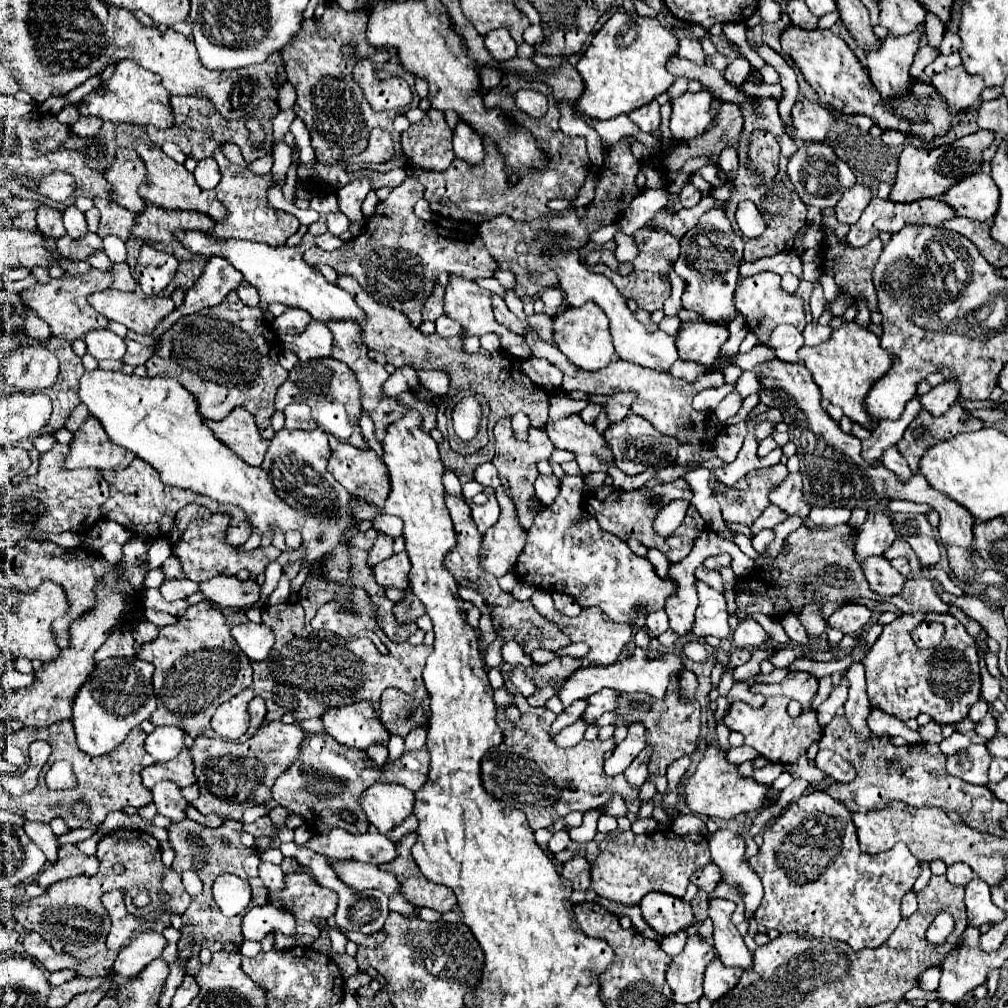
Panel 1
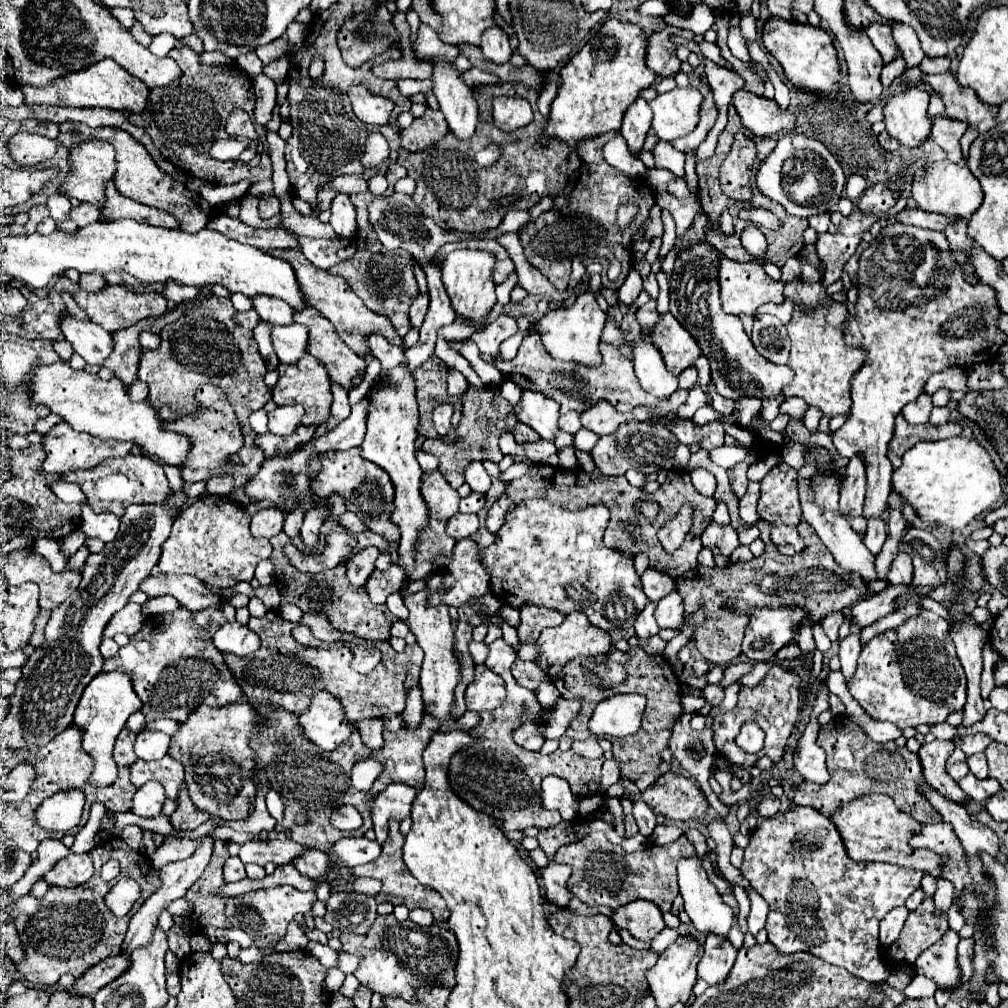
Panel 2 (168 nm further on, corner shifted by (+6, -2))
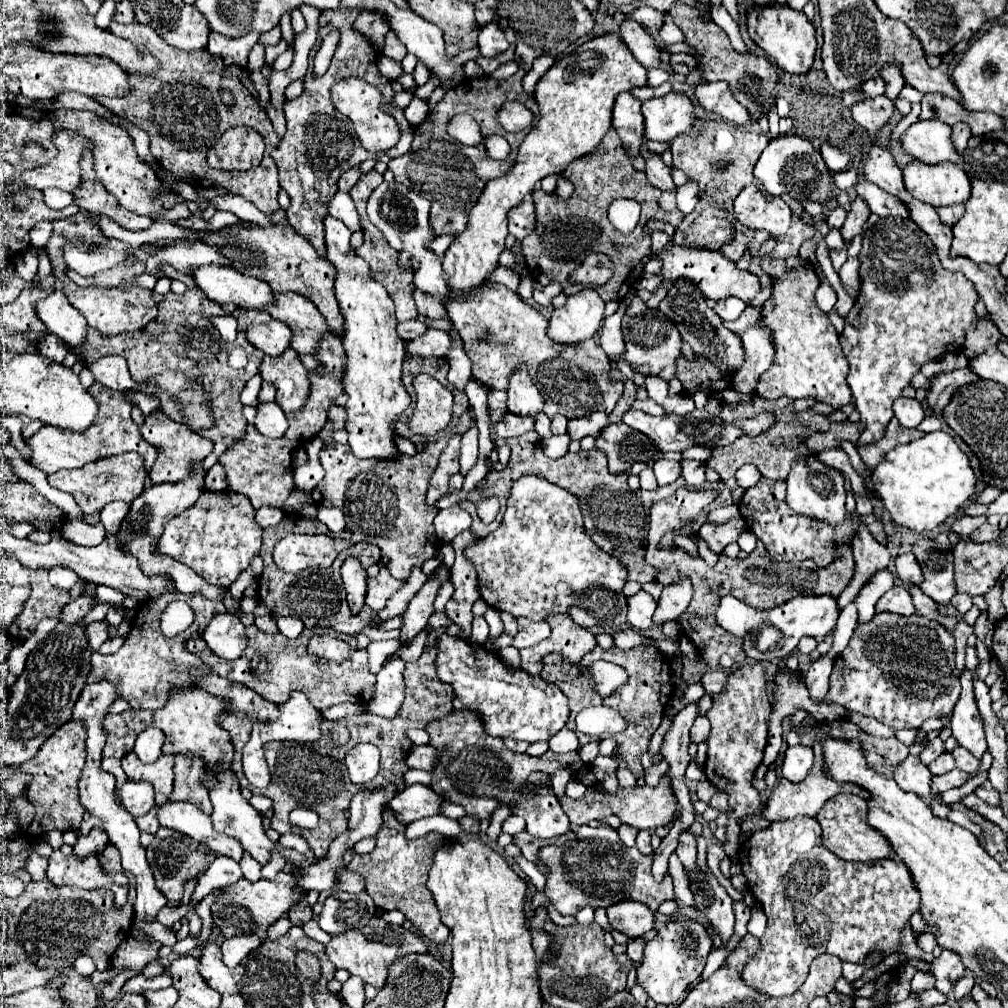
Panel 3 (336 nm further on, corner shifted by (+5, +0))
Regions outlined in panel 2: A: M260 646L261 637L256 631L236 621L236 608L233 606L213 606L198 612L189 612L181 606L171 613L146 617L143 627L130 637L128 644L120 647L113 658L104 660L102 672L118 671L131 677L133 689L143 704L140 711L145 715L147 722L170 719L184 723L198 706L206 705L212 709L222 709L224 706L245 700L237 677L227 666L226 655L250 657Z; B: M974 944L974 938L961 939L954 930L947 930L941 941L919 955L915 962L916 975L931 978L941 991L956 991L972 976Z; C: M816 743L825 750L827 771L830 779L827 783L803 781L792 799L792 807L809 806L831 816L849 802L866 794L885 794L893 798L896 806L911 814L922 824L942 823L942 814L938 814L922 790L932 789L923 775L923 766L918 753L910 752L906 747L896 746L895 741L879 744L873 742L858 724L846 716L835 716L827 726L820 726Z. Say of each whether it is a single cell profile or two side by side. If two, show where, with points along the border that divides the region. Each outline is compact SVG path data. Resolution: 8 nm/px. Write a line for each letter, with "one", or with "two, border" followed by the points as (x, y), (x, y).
A: two, border (235, 621), (226, 621), (211, 638), (212, 643), (225, 655)
B: two, border (962, 939), (956, 946), (956, 960), (959, 963), (964, 982)
C: one

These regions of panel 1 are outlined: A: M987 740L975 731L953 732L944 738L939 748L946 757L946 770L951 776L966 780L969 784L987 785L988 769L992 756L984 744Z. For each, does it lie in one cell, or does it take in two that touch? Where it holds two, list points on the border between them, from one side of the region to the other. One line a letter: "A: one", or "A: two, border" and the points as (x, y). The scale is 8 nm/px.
A: two, border (983, 745), (981, 743), (974, 743), (947, 756)

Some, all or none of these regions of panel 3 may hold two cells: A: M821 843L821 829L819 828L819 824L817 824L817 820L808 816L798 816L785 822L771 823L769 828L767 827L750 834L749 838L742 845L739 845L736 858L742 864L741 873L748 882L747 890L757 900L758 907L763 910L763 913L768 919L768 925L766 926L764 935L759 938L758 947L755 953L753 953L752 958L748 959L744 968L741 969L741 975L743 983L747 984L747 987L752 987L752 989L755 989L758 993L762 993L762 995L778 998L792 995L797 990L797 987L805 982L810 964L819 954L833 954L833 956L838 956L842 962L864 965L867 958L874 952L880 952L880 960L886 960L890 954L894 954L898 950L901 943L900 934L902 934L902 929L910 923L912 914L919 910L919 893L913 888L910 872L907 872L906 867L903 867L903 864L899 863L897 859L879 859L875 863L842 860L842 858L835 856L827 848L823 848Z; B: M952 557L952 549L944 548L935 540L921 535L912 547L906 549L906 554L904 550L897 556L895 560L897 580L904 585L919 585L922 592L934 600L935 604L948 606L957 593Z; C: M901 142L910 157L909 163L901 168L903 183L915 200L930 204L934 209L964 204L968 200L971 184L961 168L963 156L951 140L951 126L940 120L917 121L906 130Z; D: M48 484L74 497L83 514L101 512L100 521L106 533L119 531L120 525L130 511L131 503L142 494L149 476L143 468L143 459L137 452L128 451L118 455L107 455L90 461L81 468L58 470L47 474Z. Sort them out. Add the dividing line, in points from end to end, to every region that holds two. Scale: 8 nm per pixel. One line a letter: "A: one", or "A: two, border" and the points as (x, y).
A: one
B: two, border (909, 549), (915, 556), (923, 575), (923, 579), (918, 584)
C: two, border (910, 158), (919, 159), (929, 164), (941, 162), (960, 164)
D: two, border (130, 503), (128, 501), (113, 500), (101, 511)

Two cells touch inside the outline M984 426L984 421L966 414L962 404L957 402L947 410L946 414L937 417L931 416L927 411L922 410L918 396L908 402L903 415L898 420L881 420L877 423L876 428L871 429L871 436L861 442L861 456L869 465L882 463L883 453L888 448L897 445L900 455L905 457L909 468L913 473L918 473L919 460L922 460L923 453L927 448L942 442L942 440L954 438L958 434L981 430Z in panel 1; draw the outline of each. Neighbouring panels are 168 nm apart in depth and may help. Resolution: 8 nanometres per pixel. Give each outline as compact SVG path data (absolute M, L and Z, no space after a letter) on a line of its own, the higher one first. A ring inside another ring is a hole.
M919 396L909 401L898 420L881 420L871 429L871 436L861 442L861 456L869 465L882 463L883 453L896 446L903 438L905 429L911 425L915 416L922 411Z
M956 402L946 414L937 417L922 410L905 429L897 447L913 473L918 473L919 460L927 448L958 434L981 430L984 426L984 421L966 414L961 403Z

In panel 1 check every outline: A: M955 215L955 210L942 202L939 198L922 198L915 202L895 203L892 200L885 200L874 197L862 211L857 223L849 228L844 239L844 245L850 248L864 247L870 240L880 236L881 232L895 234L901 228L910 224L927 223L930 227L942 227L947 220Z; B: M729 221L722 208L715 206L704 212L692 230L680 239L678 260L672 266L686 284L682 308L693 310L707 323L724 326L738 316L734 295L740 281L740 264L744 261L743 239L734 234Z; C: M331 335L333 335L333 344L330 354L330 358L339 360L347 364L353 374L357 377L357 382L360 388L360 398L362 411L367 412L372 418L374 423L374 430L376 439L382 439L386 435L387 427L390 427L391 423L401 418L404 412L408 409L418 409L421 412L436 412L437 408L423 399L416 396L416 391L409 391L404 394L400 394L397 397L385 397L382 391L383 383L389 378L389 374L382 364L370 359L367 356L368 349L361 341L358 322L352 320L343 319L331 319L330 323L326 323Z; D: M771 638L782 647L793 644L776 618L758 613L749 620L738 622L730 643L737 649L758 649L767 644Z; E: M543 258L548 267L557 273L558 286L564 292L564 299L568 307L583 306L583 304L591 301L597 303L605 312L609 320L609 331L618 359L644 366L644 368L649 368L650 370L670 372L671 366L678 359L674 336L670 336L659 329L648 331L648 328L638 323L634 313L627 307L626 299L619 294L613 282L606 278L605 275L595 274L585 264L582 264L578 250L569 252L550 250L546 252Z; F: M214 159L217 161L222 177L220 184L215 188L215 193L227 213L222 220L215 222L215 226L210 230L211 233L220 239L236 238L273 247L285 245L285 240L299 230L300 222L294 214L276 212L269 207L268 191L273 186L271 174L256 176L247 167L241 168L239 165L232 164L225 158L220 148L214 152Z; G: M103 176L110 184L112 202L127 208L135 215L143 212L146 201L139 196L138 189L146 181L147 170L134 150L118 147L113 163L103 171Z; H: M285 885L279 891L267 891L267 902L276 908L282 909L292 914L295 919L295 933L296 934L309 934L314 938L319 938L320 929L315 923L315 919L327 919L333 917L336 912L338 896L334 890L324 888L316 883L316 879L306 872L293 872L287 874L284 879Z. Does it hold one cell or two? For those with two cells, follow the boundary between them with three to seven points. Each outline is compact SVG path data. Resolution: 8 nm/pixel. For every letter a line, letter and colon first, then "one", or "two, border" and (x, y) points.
A: one
B: one
C: one
D: two, border (752, 618), (756, 619), (772, 637)
E: one
F: one
G: one
H: one

